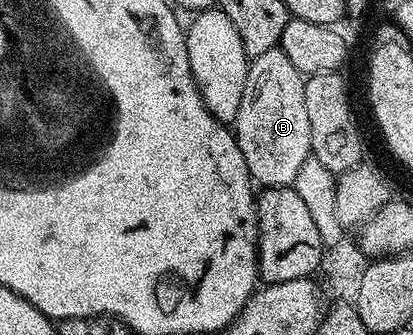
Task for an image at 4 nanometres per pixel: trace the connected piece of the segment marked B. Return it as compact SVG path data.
M279 46L266 50L266 53L253 57L249 63L245 89L241 105L233 121L236 141L246 160L247 169L253 181L261 187L281 188L293 185L302 168L302 163L310 158L310 118L307 117L305 98L305 77L297 70L290 58Z

